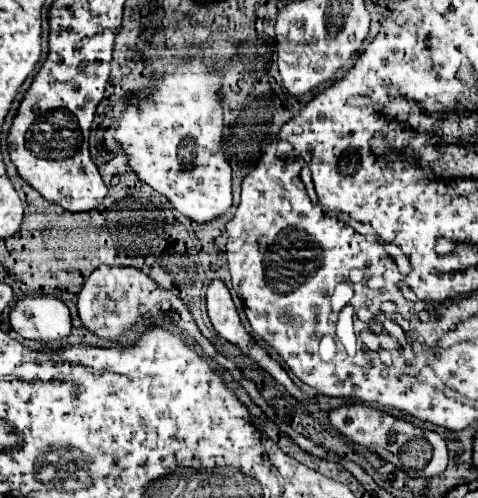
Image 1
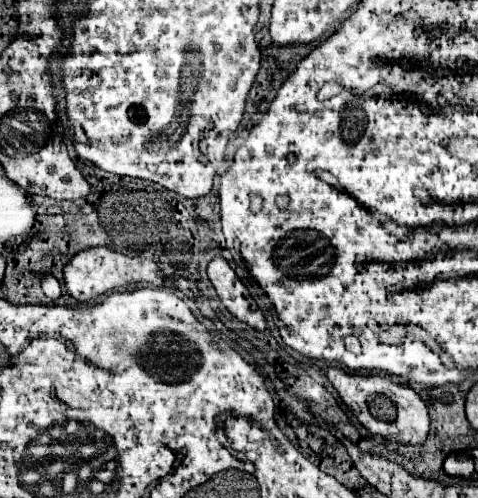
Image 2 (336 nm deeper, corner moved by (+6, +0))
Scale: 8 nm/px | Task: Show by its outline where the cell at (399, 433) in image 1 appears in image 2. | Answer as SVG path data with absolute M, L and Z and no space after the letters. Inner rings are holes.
M328 369L328 381L338 391L344 405L354 417L374 435L384 437L388 443L400 445L424 445L430 431L430 415L424 401L414 393L412 387L398 385L386 377L360 377L348 375L342 369Z

